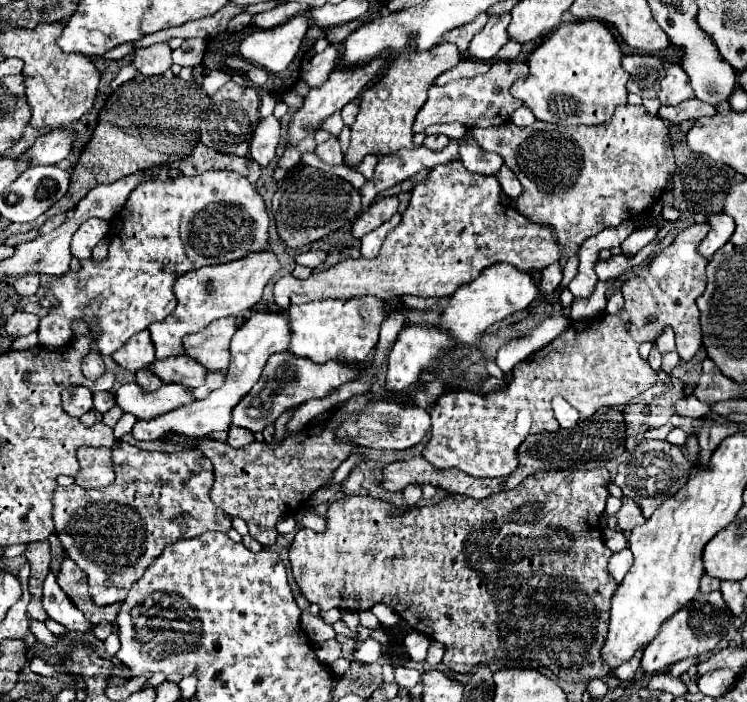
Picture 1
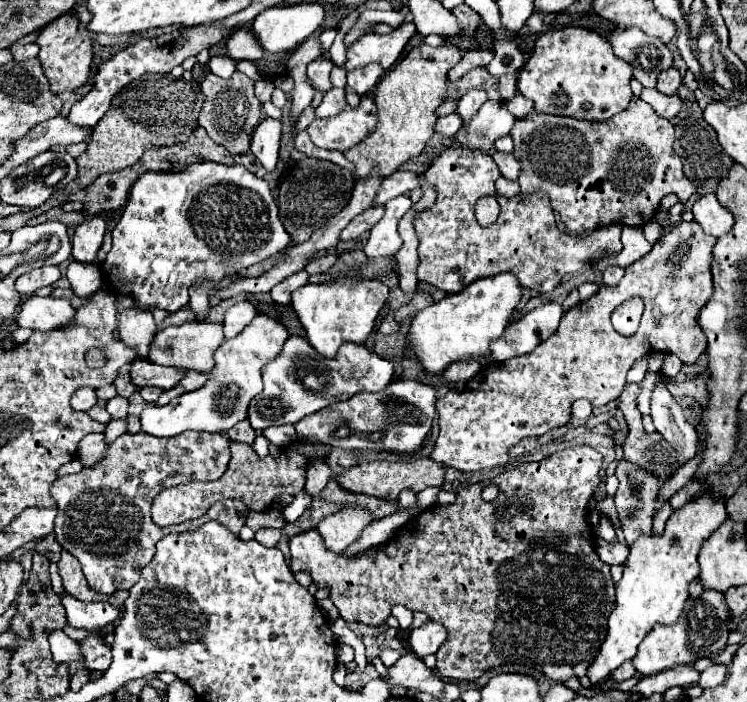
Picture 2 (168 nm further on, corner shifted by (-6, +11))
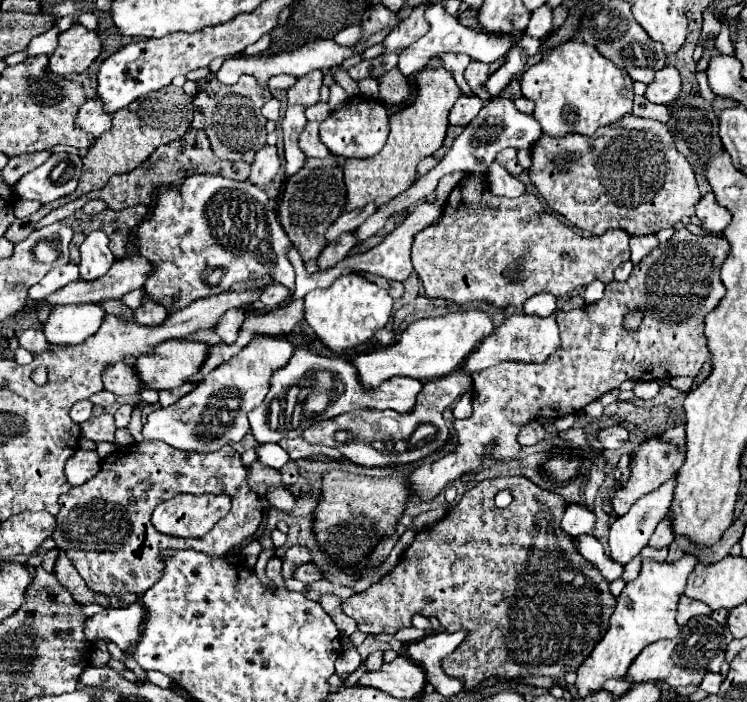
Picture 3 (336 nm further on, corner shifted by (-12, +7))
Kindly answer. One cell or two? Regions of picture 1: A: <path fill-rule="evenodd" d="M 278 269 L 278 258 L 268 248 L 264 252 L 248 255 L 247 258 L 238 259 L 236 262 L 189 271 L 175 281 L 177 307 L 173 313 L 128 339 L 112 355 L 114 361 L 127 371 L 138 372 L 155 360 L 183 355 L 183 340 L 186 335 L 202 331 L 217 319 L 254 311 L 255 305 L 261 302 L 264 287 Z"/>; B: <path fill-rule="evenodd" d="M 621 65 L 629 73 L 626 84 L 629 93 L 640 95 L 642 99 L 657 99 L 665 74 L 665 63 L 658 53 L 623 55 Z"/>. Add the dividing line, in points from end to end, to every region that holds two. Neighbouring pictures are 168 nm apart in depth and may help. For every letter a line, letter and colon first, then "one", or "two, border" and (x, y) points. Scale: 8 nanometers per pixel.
A: two, border (146, 330), (149, 332), (153, 342), (155, 359)
B: one

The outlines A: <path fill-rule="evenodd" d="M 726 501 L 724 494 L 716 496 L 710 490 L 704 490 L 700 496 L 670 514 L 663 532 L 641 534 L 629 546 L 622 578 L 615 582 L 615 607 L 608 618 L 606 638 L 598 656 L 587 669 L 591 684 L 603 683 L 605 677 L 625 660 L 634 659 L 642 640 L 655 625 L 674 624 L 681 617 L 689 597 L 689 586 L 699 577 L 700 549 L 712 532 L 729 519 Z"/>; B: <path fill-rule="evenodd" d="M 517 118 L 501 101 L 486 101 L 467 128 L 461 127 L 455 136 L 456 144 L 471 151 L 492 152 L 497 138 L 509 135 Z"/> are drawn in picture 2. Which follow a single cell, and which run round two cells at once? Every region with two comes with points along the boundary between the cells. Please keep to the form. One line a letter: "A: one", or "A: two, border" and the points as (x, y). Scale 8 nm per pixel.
A: one
B: one

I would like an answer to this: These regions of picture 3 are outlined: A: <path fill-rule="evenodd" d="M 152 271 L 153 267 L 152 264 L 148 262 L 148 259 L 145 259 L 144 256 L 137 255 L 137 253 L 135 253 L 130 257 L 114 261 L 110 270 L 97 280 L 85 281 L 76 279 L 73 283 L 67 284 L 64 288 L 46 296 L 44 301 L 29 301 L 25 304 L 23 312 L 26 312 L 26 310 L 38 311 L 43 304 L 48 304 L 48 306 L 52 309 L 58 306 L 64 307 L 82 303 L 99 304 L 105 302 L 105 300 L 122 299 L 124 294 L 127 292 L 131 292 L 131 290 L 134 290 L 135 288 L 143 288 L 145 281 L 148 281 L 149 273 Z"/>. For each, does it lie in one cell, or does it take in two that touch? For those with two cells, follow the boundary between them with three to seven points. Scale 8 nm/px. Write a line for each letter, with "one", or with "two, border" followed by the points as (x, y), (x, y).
A: one

